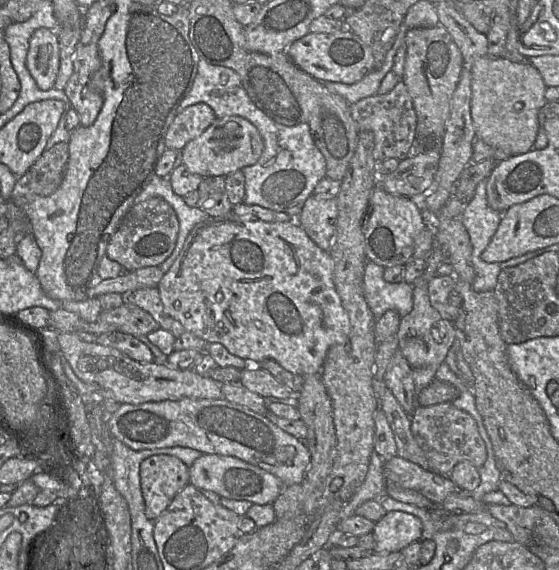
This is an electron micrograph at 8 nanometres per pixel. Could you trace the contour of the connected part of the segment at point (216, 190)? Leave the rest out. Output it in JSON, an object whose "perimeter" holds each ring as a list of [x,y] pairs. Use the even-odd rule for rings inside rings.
{"perimeter":[[[225,176],[204,177],[198,189],[199,199],[196,207],[210,217],[231,213],[233,205],[228,199],[225,188]]]}

